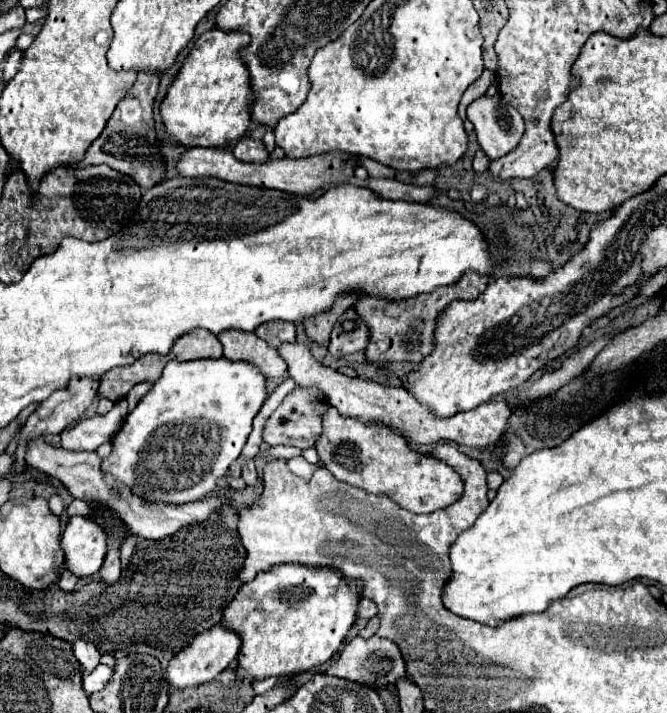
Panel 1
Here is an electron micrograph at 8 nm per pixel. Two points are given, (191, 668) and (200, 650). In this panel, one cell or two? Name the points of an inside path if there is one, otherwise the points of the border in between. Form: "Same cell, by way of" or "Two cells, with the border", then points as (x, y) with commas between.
Same cell, by way of (187, 667)

